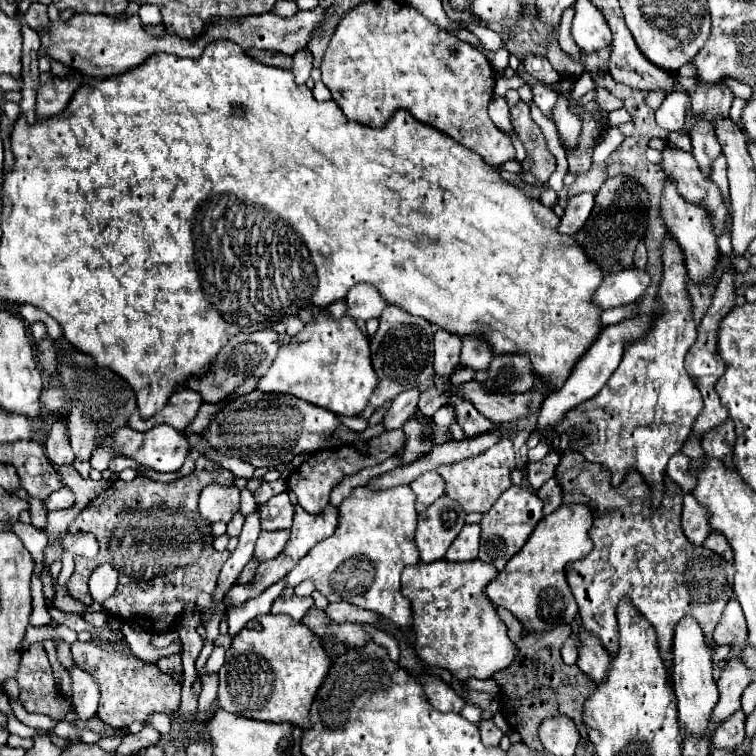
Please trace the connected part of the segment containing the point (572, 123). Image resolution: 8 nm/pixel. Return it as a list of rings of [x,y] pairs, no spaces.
[[[563,82],[561,92],[559,92],[559,102],[557,102],[555,110],[553,110],[553,120],[555,120],[555,126],[557,126],[559,134],[561,134],[561,138],[565,140],[565,144],[575,146],[575,142],[577,142],[577,138],[581,134],[581,120],[579,120],[577,114],[571,114],[569,102],[567,102],[567,98],[569,98],[567,92],[569,92],[569,84]]]

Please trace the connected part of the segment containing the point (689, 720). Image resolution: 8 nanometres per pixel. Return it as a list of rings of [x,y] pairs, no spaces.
[[[687,616],[683,618],[677,628],[675,628],[675,638],[673,638],[673,688],[675,688],[675,696],[677,696],[677,712],[679,712],[679,728],[681,728],[681,736],[689,738],[689,736],[705,736],[709,732],[709,718],[713,714],[713,706],[717,704],[719,692],[717,692],[717,684],[713,680],[713,662],[711,662],[711,650],[713,644],[709,646],[701,634],[699,624]]]

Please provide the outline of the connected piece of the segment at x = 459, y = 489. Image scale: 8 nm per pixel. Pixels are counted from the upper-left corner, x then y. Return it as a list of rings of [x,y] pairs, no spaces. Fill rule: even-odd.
[[[503,439],[493,448],[483,454],[463,462],[457,462],[453,466],[441,466],[437,472],[443,476],[447,488],[445,494],[459,502],[465,512],[487,512],[501,492],[505,492],[511,486],[511,474],[517,468],[513,443]]]

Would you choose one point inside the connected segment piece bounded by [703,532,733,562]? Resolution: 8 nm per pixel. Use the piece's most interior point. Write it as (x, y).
(717, 542)

